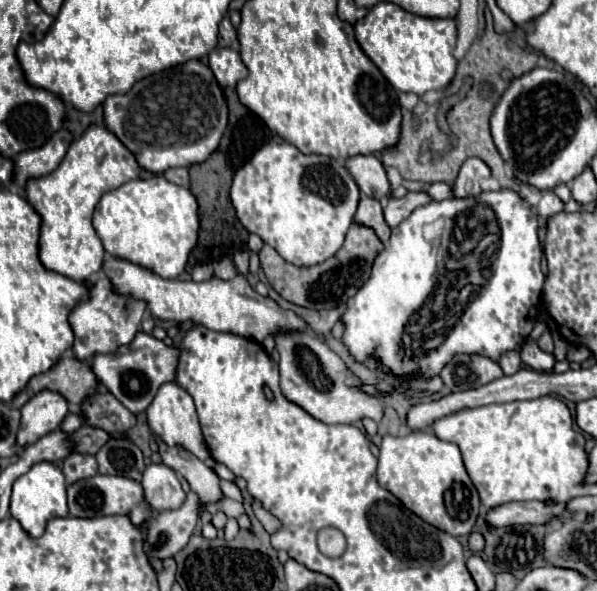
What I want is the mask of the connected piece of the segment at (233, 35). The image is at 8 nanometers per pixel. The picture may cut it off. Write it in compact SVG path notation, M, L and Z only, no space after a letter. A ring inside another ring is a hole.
M223 18L219 24L219 46L231 46L237 40L237 32L231 26L229 18Z

